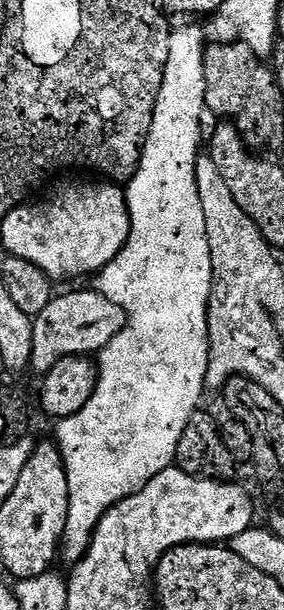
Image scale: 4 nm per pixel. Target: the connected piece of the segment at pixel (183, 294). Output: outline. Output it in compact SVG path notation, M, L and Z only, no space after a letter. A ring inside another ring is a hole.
M186 26L180 30L175 29L170 35L168 64L164 68L164 80L161 82L156 108L153 110L152 126L146 137L146 146L142 149L142 159L138 165L138 170L125 187L126 206L130 210L130 234L126 238L126 243L120 253L103 270L99 270L96 275L98 293L104 295L112 304L116 304L126 313L126 326L116 336L112 336L112 340L107 346L98 351L96 355L98 380L88 403L80 412L68 418L63 418L57 423L58 428L54 440L61 452L62 464L65 468L67 499L69 502L65 530L62 532L60 544L60 556L62 560L68 561L68 564L76 563L85 556L95 528L111 507L120 500L136 493L148 480L152 480L160 472L169 470L175 465L174 457L176 456L176 448L180 444L180 436L184 434L184 428L188 428L188 420L192 415L199 413L201 406L198 405L202 402L202 390L207 389L206 373L210 363L210 337L208 336L206 313L208 312L208 303L210 303L214 273L212 272L212 256L208 248L208 232L204 224L204 208L200 208L200 196L196 192L195 170L195 165L200 157L200 151L198 150L202 138L200 118L206 110L205 54L207 49L207 43L204 44L204 32L198 26Z

